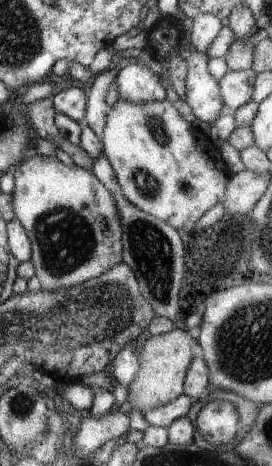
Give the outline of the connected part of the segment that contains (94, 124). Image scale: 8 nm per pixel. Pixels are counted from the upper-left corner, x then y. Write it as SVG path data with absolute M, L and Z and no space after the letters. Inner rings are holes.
M113 66L108 67L105 71L107 79L97 77L97 75L93 77L88 100L88 117L84 122L101 141L109 109L106 101L107 88L110 81L115 79L115 75L117 75L117 69L113 69Z

